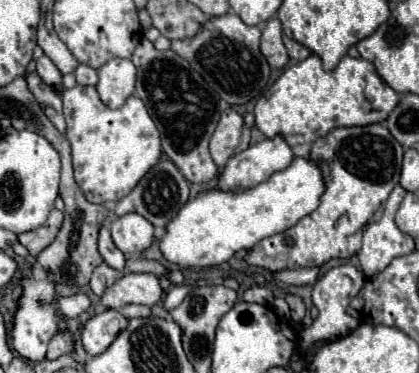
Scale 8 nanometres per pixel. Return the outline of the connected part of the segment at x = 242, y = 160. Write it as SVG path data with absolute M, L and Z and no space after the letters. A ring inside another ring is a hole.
M280 136L270 140L266 138L234 154L224 166L224 172L218 176L216 188L224 192L254 188L256 184L268 180L274 172L288 168L292 160L292 148Z

